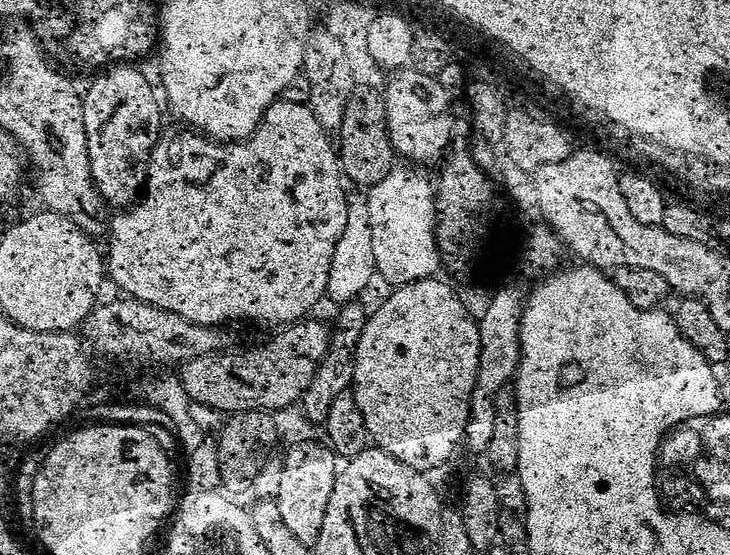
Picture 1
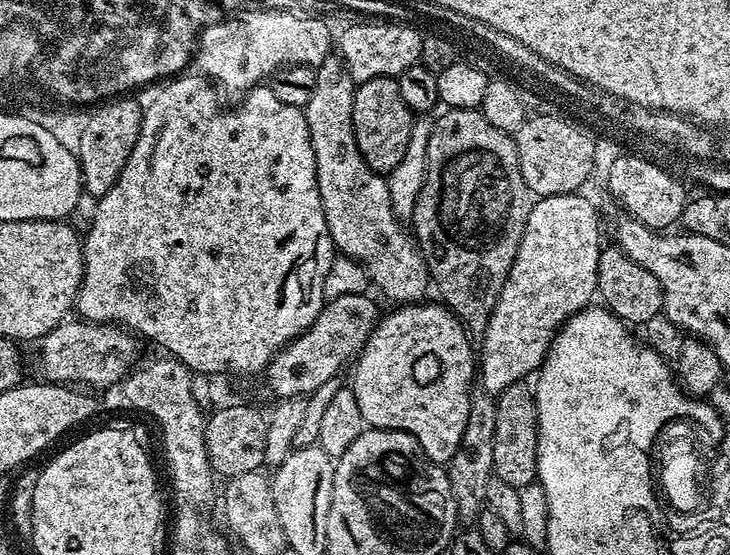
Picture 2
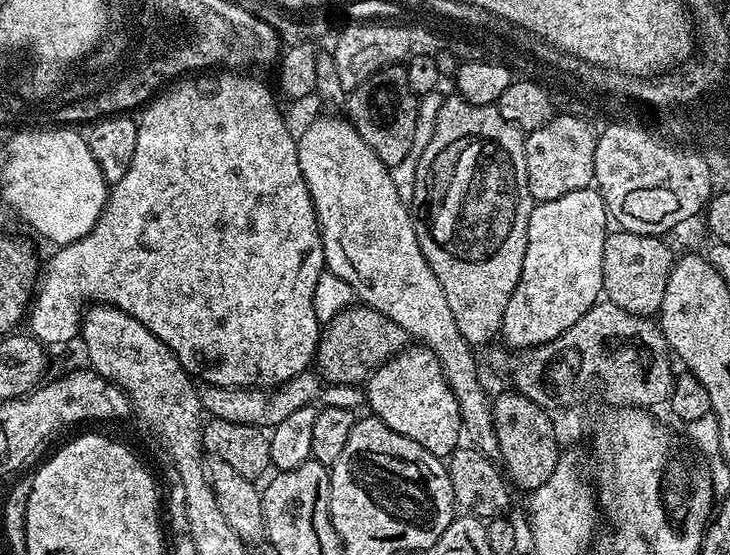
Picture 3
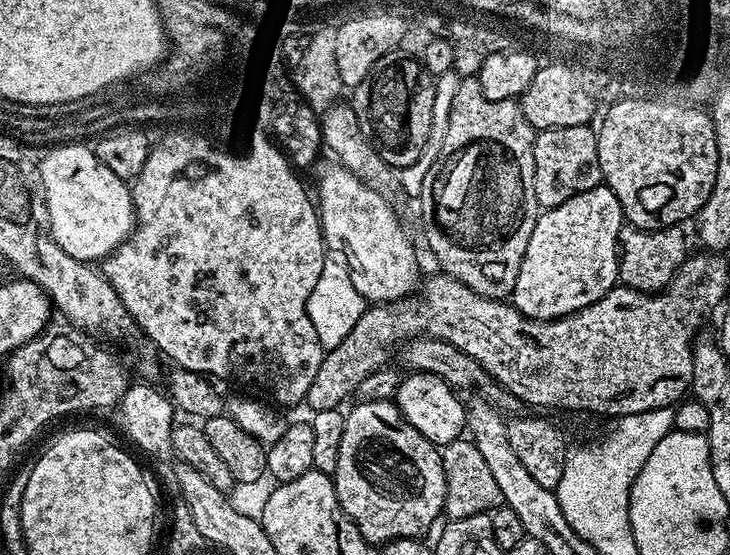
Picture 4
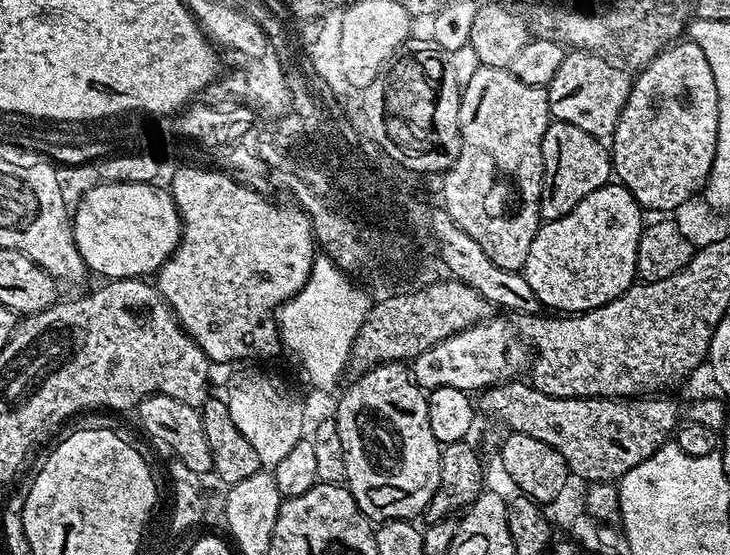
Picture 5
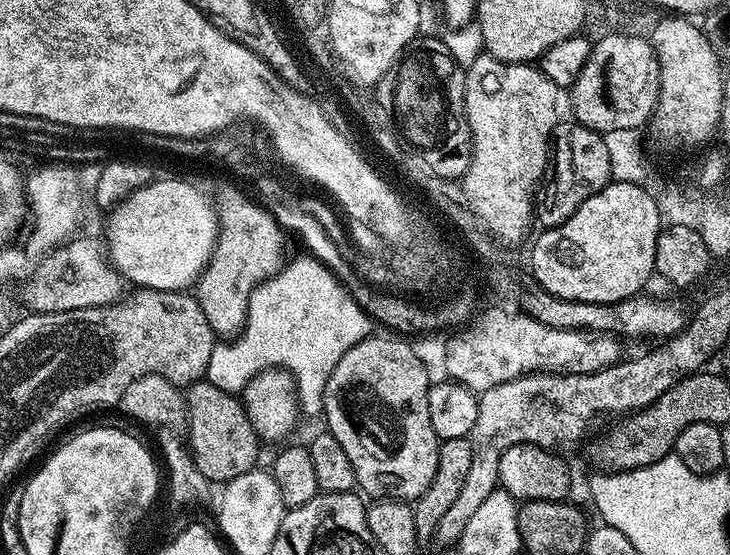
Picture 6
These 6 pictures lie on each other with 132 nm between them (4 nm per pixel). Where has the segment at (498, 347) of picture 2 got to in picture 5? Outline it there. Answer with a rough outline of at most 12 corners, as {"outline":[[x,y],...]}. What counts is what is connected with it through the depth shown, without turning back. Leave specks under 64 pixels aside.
{"outline":[[619,182],[541,223],[522,269],[556,314],[637,283],[644,212]]}

